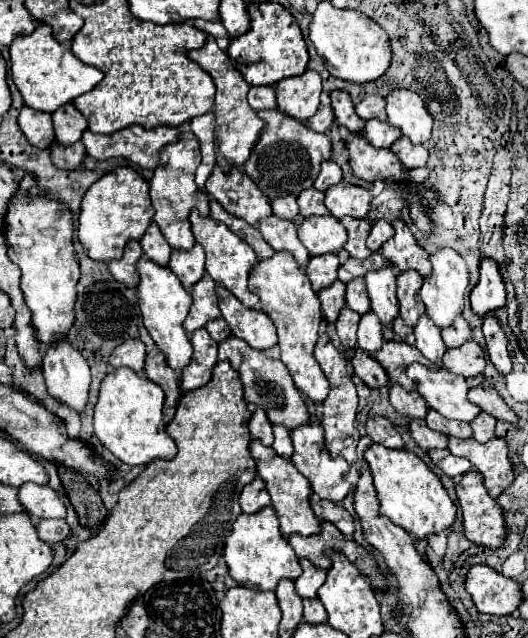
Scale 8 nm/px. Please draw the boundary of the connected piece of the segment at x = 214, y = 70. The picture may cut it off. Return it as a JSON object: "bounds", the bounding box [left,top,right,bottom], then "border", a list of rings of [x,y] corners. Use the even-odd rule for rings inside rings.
{"bounds":[187,35,263,171],"border":[[[207,35],[207,41],[201,49],[189,51],[187,55],[195,63],[199,63],[199,67],[205,69],[217,85],[217,95],[215,95],[215,139],[217,139],[217,159],[219,159],[217,163],[219,163],[219,167],[223,167],[223,171],[227,171],[229,167],[243,169],[245,159],[249,157],[249,153],[263,129],[263,119],[259,119],[257,111],[253,111],[247,103],[249,83],[233,67],[229,55],[217,47],[217,43],[211,35]]]}

